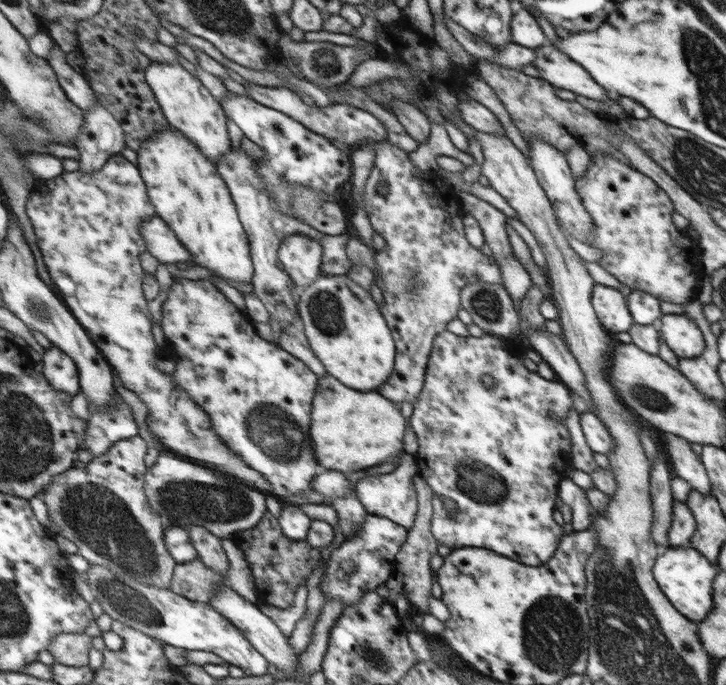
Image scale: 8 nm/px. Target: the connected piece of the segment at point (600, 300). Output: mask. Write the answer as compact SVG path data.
M598 283L593 292L593 307L601 325L614 334L628 333L633 326L633 315L627 300L618 289Z

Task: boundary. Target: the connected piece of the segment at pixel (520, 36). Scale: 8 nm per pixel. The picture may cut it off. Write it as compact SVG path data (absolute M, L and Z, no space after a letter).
M515 7L512 18L513 42L526 48L538 48L546 44L546 35L534 15L521 7Z

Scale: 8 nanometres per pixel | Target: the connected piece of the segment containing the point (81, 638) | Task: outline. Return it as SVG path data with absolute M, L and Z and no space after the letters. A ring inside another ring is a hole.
M87 632L59 634L50 652L56 658L56 662L66 666L83 667L90 664L90 650L94 646L94 638Z

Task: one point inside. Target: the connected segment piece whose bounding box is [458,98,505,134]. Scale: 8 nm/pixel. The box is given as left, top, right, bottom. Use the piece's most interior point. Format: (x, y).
(480, 118)

